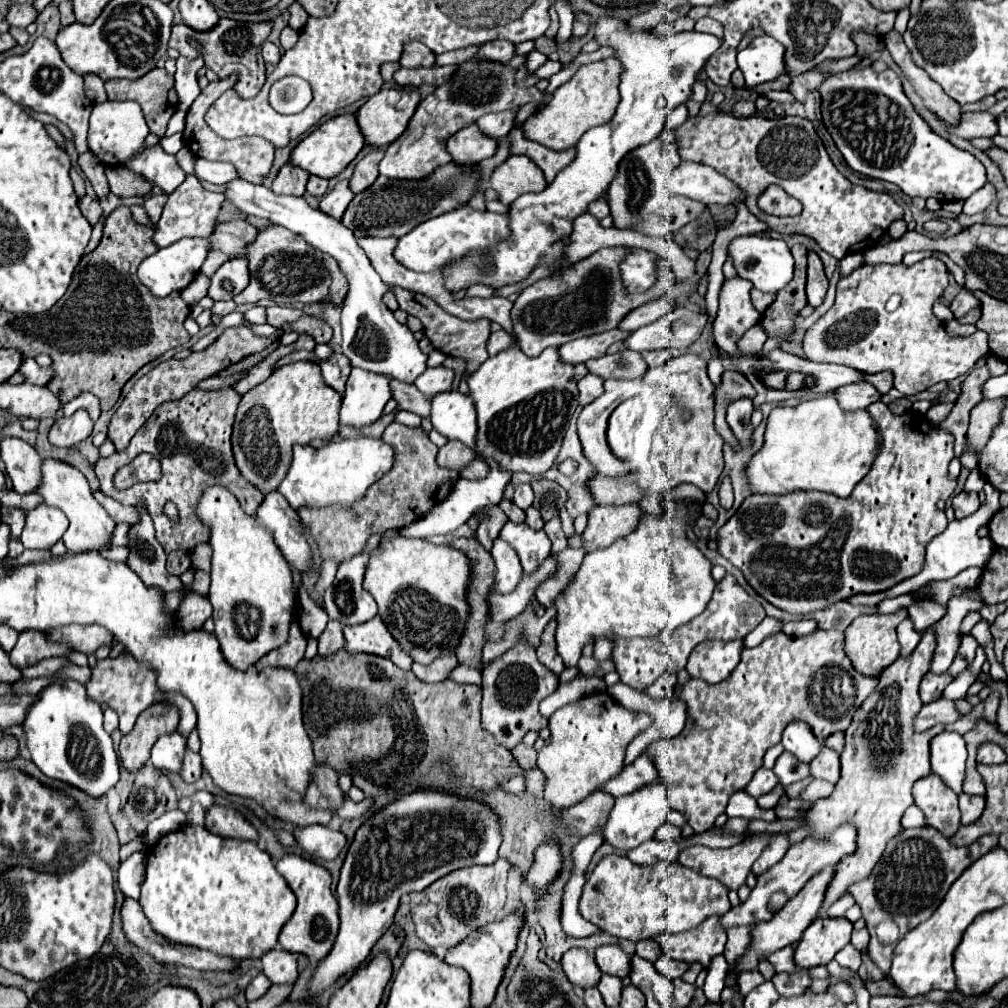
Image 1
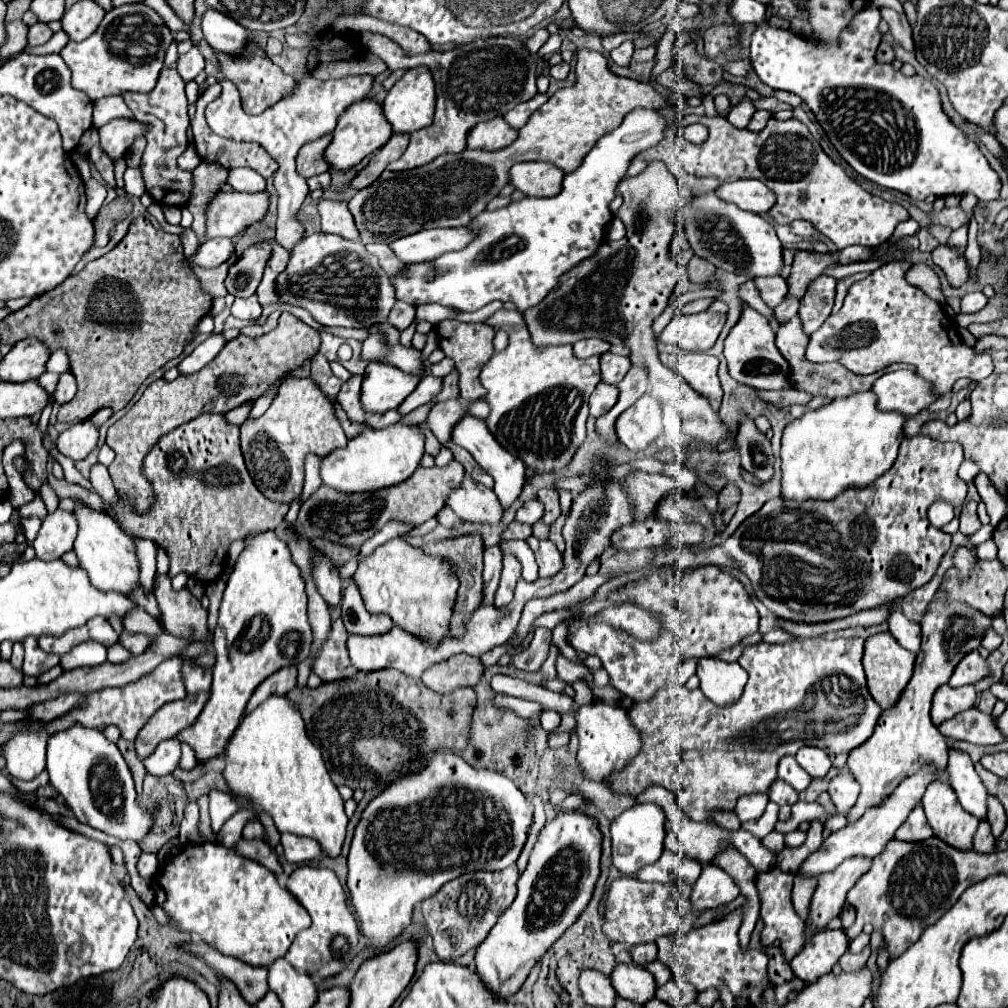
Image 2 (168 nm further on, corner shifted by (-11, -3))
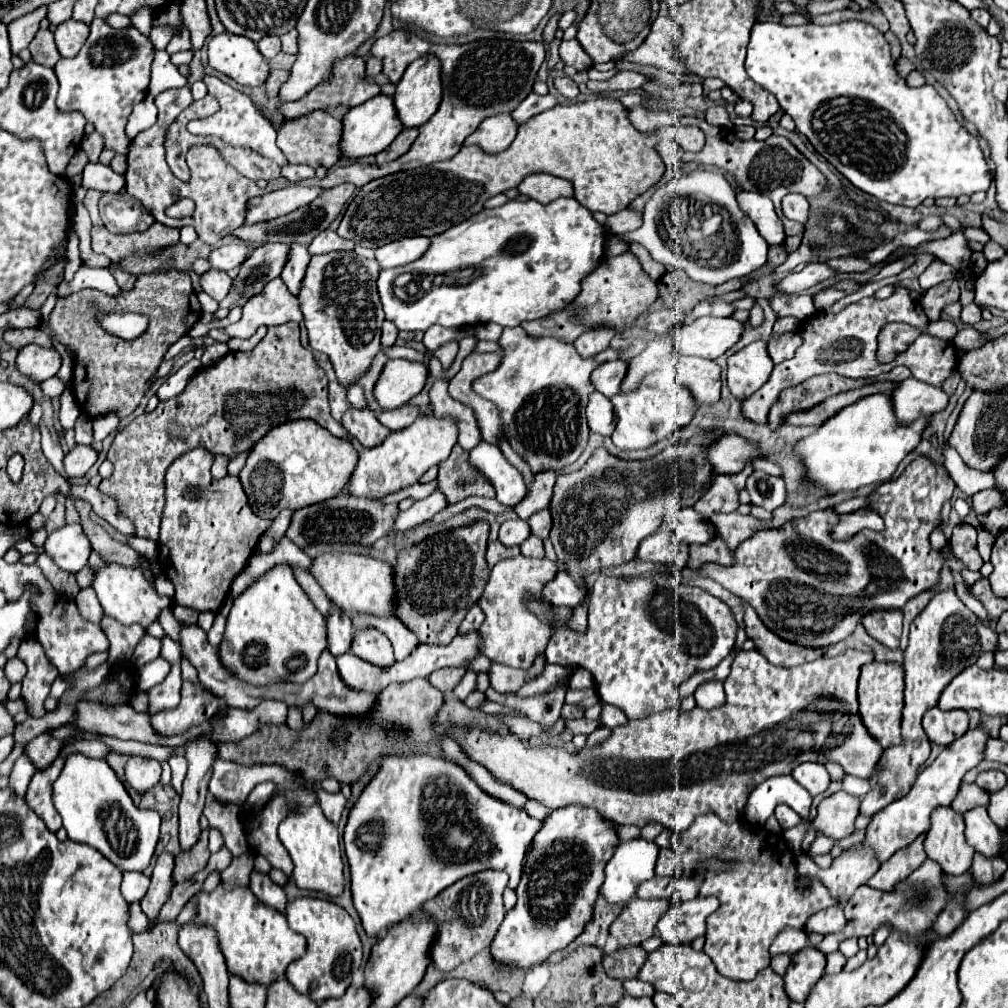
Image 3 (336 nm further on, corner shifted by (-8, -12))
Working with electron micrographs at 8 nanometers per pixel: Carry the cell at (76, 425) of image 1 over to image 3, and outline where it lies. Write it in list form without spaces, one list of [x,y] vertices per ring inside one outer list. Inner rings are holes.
[[[76,444],[64,456],[64,472],[66,476],[84,476],[94,462],[96,462],[96,450],[92,446]]]

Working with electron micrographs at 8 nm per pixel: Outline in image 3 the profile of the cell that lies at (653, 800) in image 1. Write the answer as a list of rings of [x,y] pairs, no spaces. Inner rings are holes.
[[[646,838],[620,842],[614,856],[606,864],[606,880],[600,888],[608,902],[628,902],[636,894],[636,886],[654,876],[658,846]]]

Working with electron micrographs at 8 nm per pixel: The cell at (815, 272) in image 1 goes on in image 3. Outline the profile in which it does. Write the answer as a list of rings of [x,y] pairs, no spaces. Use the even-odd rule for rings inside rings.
[[[786,332],[784,336],[778,336],[778,338],[772,336],[768,342],[768,354],[774,360],[774,364],[780,364],[784,360],[790,360],[802,342],[804,338],[800,338],[800,334],[796,332]]]

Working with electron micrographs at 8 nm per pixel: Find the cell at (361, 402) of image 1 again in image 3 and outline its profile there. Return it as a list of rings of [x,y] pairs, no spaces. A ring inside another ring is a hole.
[[[404,358],[388,360],[374,386],[374,398],[382,410],[392,410],[412,400],[426,384],[426,366]]]

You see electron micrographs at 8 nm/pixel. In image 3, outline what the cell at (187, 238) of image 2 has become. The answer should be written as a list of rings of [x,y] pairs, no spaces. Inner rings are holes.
[[[208,270],[200,276],[200,284],[208,296],[212,296],[216,302],[222,302],[230,292],[232,278],[222,270]]]

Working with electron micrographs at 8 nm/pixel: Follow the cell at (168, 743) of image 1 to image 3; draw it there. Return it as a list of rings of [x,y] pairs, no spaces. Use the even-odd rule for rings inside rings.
[[[132,756],[126,762],[126,780],[138,792],[146,792],[152,786],[156,786],[160,782],[160,774],[162,774],[162,766],[158,760]]]

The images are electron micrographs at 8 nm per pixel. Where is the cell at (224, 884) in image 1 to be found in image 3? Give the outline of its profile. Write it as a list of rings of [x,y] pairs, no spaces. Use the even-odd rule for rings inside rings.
[[[218,884],[212,892],[202,888],[192,898],[196,900],[196,914],[192,924],[210,926],[216,930],[220,952],[226,958],[230,974],[238,974],[244,980],[268,986],[284,976],[286,966],[306,950],[304,936],[288,926],[286,916],[260,902],[248,886],[226,890],[224,884]]]

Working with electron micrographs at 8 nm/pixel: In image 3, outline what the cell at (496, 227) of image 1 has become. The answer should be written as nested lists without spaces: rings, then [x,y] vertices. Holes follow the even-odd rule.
[[[416,236],[416,238],[406,238],[398,242],[390,242],[382,248],[376,250],[376,260],[382,268],[396,268],[396,266],[406,266],[426,254],[430,248],[430,238]]]

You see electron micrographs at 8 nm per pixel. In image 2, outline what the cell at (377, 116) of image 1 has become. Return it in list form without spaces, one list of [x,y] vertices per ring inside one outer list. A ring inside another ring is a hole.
[[[427,67],[409,69],[391,87],[391,91],[387,93],[387,99],[383,101],[383,113],[395,133],[413,133],[417,129],[427,127],[433,121],[433,111],[435,111],[435,83]]]

